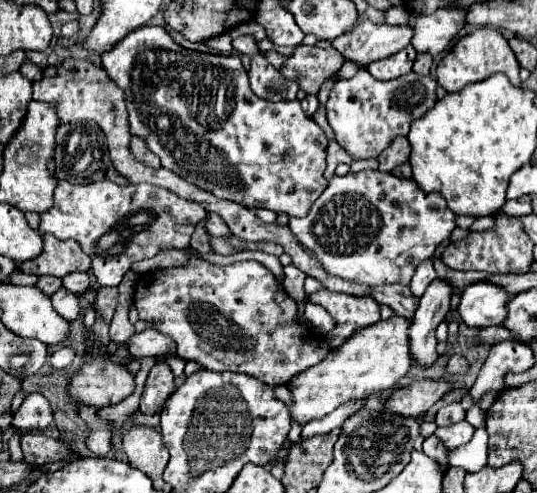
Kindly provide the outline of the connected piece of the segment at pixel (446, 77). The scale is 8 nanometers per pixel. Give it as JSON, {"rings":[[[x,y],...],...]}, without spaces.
{"rings":[[[478,27],[478,29],[474,29],[474,33],[458,39],[456,45],[444,55],[444,59],[436,67],[436,77],[438,77],[438,85],[442,85],[448,93],[454,93],[466,85],[482,81],[494,73],[506,73],[514,85],[520,85],[518,69],[520,69],[520,65],[510,49],[506,37],[498,29]]]}

